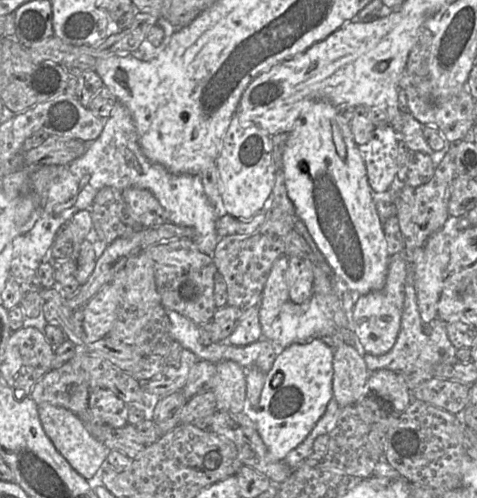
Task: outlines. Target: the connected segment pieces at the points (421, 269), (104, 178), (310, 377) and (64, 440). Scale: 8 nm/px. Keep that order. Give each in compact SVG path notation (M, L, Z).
M439 230L428 238L422 253L418 256L415 287L425 334L432 332L430 322L438 318L438 301L448 275L450 240L450 236Z
M121 102L116 103L111 115L105 120L100 136L87 146L80 157L62 166L65 166L65 173L50 186L46 199L26 223L26 232L13 241L10 277L18 281L35 275L39 265L47 261L60 229L78 211L89 210L96 194L106 186L120 191L128 187L149 190L165 210L168 222L194 229L194 244L213 258L220 239L216 231L218 216L204 191L201 176L174 174L163 165L148 159L142 151L134 120Z
M312 338L304 343L293 343L276 356L271 370L266 374L259 403L254 407L253 421L275 461L283 461L291 450L301 444L325 413L333 397L333 356L334 350L318 338Z
M42 403L38 405L38 413L45 433L56 449L82 477L92 478L107 461L111 449L93 437L79 417L66 408Z

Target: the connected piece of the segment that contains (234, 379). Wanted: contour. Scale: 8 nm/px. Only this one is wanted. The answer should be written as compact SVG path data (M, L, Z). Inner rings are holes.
M233 360L217 364L212 391L217 410L241 413L247 399L246 370Z

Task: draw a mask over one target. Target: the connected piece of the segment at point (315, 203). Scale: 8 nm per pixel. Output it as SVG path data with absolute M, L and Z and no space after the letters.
M326 100L315 101L297 120L288 135L283 151L285 184L288 196L294 204L296 216L305 223L335 276L338 276L350 291L363 295L384 287L391 257L387 251L374 192L367 179L363 156L354 141L349 124L339 116L336 106Z

